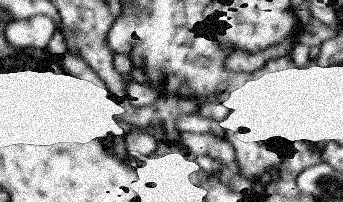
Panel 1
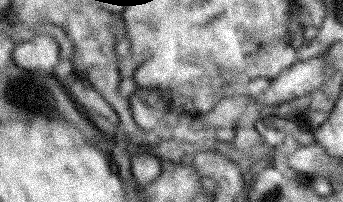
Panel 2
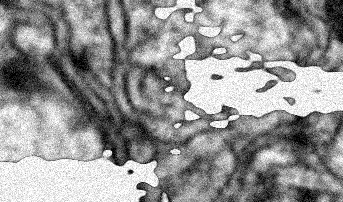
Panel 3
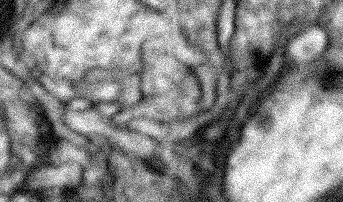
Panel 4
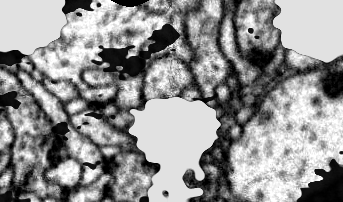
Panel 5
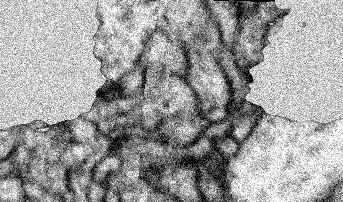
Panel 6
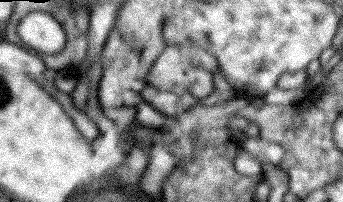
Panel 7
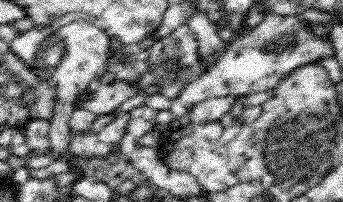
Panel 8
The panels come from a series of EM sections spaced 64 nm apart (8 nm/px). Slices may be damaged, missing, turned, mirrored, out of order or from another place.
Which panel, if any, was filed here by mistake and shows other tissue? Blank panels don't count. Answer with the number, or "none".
8

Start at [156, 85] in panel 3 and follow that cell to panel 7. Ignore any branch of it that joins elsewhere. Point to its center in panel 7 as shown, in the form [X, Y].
[175, 106]

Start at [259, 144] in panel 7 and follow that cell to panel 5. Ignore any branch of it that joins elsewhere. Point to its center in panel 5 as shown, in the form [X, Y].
[66, 174]

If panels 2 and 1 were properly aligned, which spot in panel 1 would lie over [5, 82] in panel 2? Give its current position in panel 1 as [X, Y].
[0, 62]

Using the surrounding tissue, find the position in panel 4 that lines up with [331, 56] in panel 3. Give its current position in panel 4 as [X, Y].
[11, 56]

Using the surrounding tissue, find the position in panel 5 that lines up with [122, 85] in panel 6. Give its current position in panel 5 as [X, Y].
[119, 102]

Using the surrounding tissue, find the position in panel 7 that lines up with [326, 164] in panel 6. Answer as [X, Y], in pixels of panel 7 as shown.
[2, 162]

